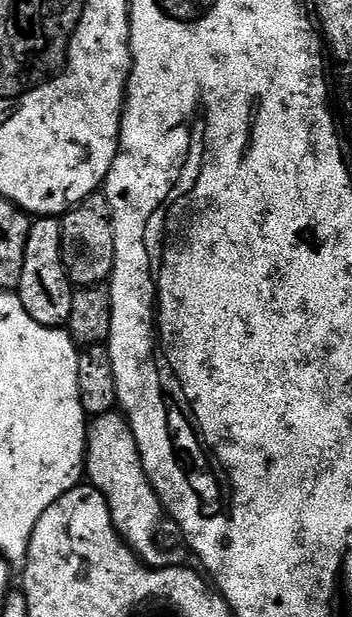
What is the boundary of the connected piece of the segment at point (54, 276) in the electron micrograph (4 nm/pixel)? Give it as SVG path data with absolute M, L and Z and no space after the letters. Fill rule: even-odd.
M56 217L33 220L30 235L26 239L26 259L22 263L22 279L18 290L22 307L26 307L30 319L34 319L39 325L64 327L70 319L73 292L74 286L62 263L60 221Z

